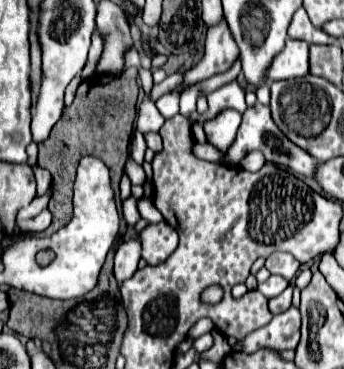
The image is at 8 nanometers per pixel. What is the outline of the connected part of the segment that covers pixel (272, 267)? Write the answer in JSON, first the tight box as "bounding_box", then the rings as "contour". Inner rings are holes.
{"bounding_box":[266,253,300,281],"contour":[[[272,253],[272,257],[266,259],[266,269],[272,275],[280,275],[292,281],[300,269],[300,263],[290,253]]]}

